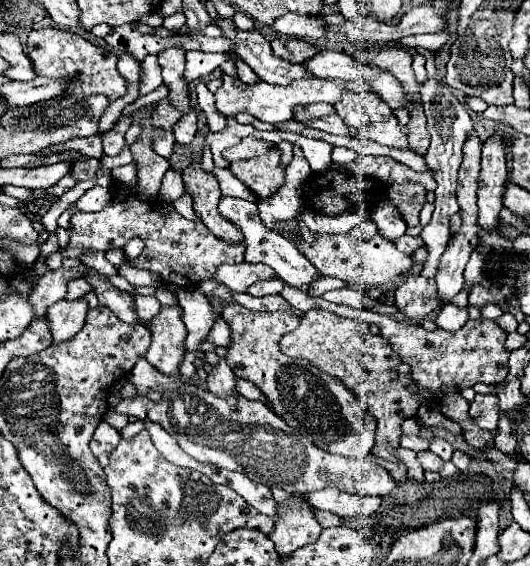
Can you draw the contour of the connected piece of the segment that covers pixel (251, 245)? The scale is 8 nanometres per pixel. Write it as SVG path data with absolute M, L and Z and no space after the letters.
M220 198L218 210L224 218L228 218L232 224L236 224L236 228L240 228L240 232L244 234L246 262L268 264L270 268L274 268L274 272L280 280L284 280L286 284L296 286L296 288L300 288L302 284L310 284L310 282L320 278L316 268L306 260L306 256L302 256L298 252L298 248L292 246L292 242L288 238L284 238L282 234L264 226L264 222L258 216L258 208L256 208L254 202L246 202L246 200L240 200L240 198Z

